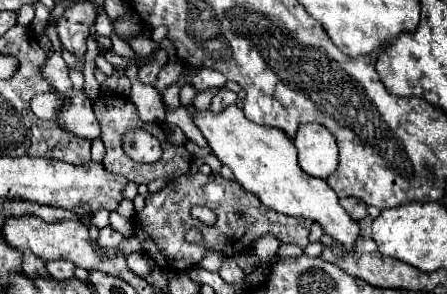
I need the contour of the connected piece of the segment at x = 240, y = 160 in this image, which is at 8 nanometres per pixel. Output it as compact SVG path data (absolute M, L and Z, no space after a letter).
M229 105L217 115L211 109L193 109L191 119L209 141L209 147L213 149L215 157L223 165L227 165L233 171L235 179L247 191L255 193L265 207L285 215L297 215L317 221L327 235L335 237L339 243L347 247L347 251L351 251L355 239L361 235L359 223L355 223L345 213L345 209L339 205L337 193L325 179L309 177L307 173L303 173L303 169L297 163L295 145L285 133L281 133L281 129L251 123L237 105Z

